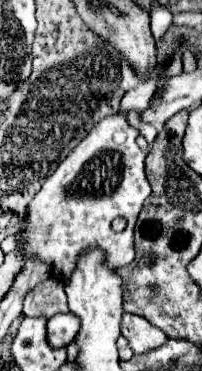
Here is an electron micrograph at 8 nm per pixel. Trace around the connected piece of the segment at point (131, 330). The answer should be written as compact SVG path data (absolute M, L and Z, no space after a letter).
M123 314L121 334L127 338L135 354L143 354L155 348L157 344L161 344L163 340L167 340L163 332L159 332L153 324L143 320L143 316L135 316L135 314Z

